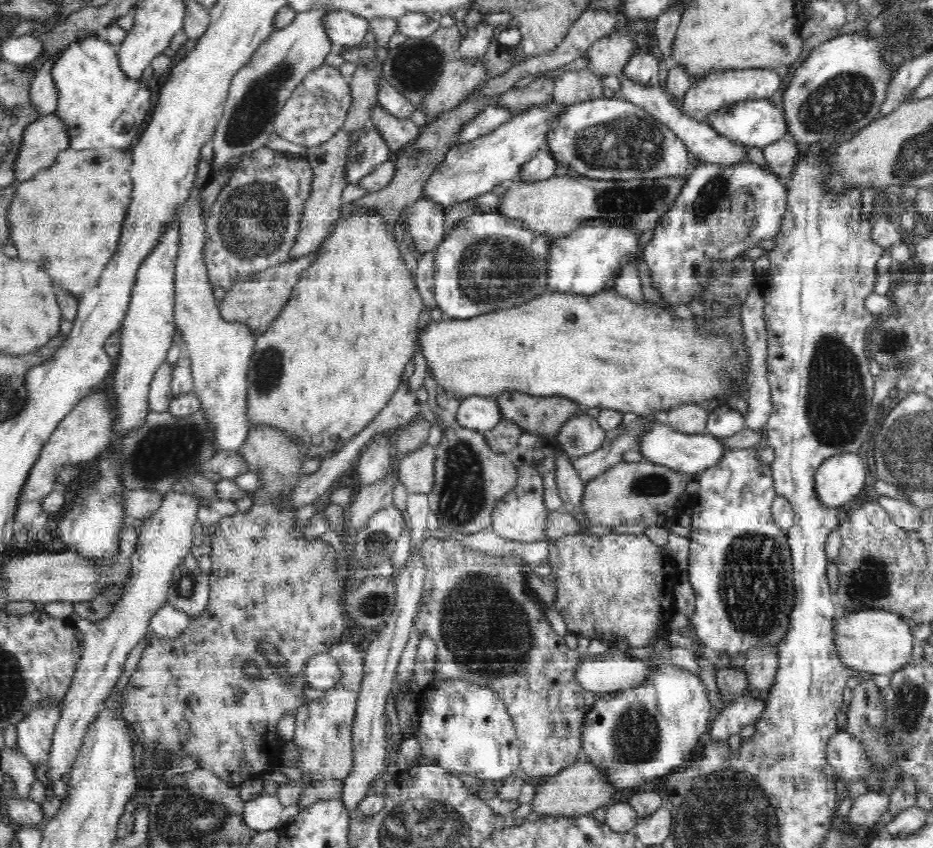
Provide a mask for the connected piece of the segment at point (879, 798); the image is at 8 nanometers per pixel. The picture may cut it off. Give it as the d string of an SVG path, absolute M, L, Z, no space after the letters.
M868 791L862 796L856 797L847 814L846 820L856 828L870 829L874 827L884 812L888 810L890 795L882 791Z

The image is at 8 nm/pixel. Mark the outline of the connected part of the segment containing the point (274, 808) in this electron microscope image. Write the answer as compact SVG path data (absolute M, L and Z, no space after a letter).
M262 792L256 798L244 804L244 822L256 832L279 829L282 803L277 793Z

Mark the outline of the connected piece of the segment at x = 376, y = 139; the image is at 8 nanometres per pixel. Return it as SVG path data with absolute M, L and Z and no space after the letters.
M368 121L365 126L369 132L357 142L352 143L346 155L345 175L347 184L351 186L358 184L376 166L390 158L391 149L380 132L376 131L372 121Z

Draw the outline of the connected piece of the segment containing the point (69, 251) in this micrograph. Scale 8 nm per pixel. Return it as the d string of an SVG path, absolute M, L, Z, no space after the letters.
M68 148L58 155L50 168L44 168L26 180L16 183L16 194L9 206L8 234L12 234L14 246L20 252L20 260L40 262L52 278L54 284L62 286L77 298L100 282L100 274L104 272L112 254L116 254L116 246L120 242L120 226L124 222L124 214L132 203L133 182L130 176L132 153L124 149L87 149L76 151Z

